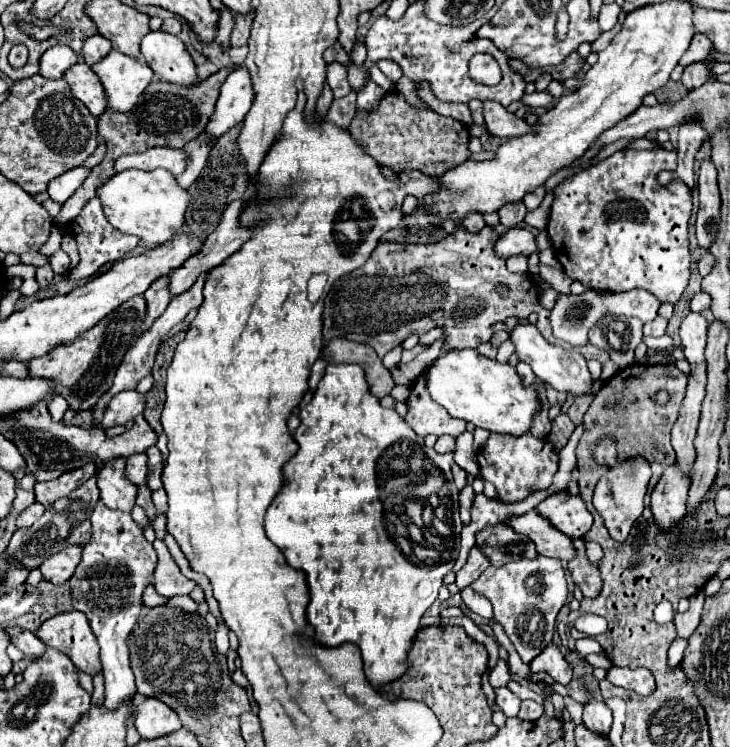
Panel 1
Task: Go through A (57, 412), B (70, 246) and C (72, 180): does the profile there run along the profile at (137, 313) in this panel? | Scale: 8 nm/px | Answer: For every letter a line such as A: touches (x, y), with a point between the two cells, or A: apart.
A: touches (63, 398)
B: apart
C: apart

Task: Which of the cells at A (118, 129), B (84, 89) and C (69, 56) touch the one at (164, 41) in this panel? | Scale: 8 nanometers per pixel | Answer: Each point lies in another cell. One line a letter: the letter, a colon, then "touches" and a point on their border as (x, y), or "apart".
A: touches (178, 84)
B: apart
C: apart

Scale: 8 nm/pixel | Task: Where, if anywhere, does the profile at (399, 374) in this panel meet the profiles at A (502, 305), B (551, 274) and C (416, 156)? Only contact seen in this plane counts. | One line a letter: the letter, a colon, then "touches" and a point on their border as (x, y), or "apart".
A: touches (441, 345)
B: apart
C: apart

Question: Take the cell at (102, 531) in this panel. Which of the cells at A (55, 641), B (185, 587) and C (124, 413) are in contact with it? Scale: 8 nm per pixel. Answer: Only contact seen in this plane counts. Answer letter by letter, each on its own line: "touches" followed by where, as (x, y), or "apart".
A: touches (93, 634)
B: touches (156, 564)
C: apart

